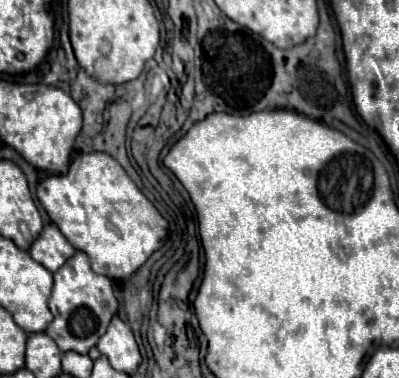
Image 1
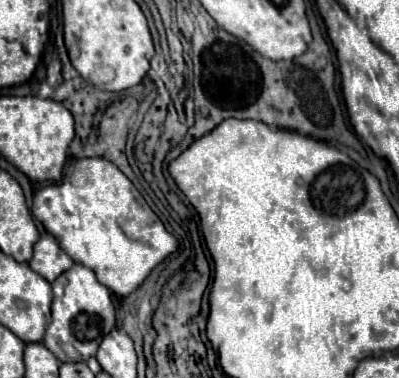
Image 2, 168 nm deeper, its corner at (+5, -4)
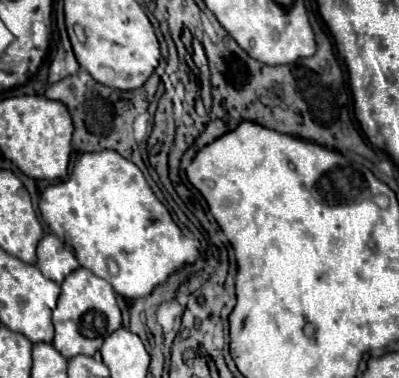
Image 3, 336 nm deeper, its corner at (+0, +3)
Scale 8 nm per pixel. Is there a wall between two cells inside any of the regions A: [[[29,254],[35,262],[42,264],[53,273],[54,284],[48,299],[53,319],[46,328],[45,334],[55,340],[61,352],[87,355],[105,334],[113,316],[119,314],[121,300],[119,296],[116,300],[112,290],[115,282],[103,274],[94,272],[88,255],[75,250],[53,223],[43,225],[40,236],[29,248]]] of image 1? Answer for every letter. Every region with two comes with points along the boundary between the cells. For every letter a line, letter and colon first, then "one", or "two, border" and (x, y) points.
A: two, border (77, 251), (65, 262), (53, 273)

